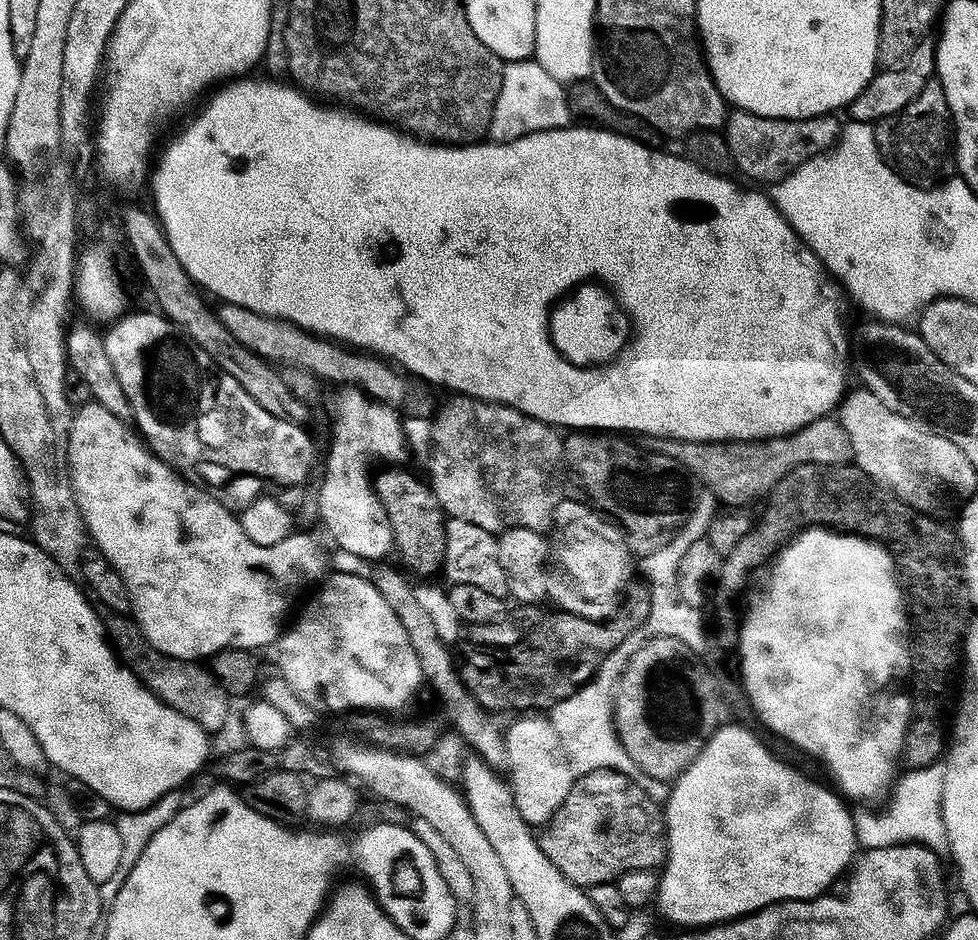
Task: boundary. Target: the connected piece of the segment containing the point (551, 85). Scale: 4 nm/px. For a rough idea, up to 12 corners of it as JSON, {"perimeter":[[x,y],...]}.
{"perimeter":[[535,59],[505,63],[487,135],[573,123],[565,85]]}

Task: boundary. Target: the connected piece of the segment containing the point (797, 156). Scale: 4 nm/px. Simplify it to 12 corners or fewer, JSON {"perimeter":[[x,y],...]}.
{"perimeter":[[729,111],[742,175],[775,185],[839,140],[835,115]]}

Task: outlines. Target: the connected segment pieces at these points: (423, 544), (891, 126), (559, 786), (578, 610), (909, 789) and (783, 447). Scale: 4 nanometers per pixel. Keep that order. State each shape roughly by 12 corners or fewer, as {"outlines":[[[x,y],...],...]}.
{"outlines":[[[400,466],[373,488],[395,547],[420,576],[444,566],[446,513]],[[929,82],[874,125],[900,176],[943,184],[957,171],[946,94]],[[551,719],[508,728],[507,771],[526,823],[544,826],[574,773]],[[579,499],[552,515],[547,599],[606,620],[630,587],[620,529]],[[943,765],[909,769],[886,806],[855,815],[863,849],[945,853]],[[843,423],[726,444],[664,440],[721,505],[752,506],[798,466],[847,464]]]}

